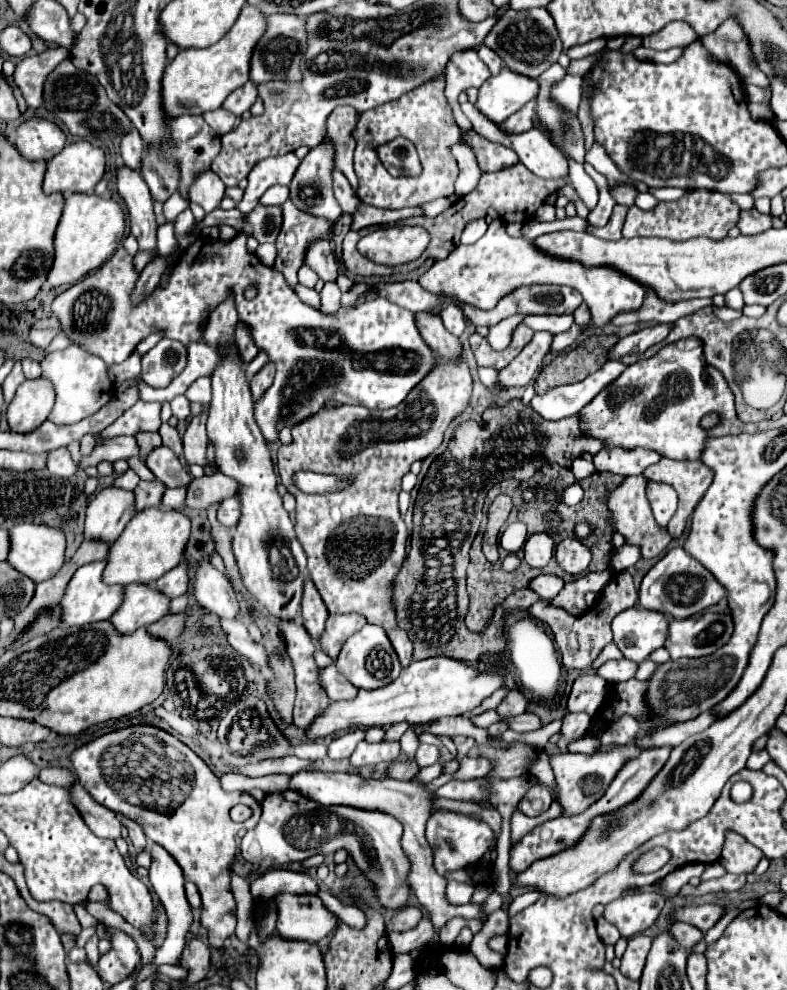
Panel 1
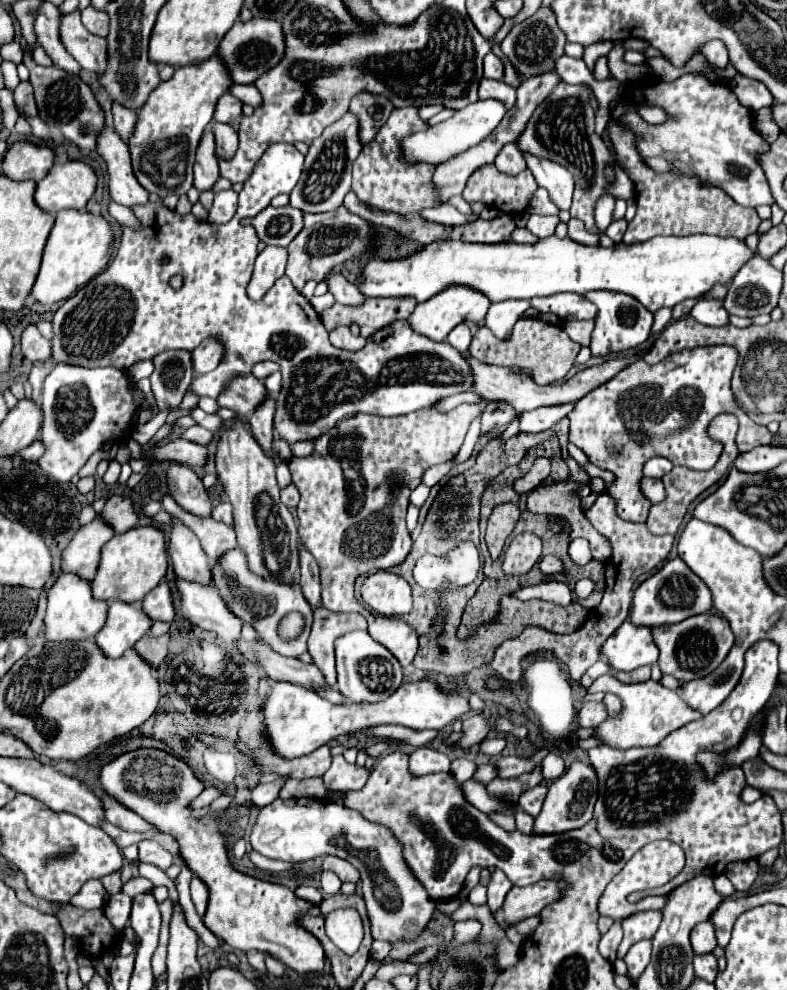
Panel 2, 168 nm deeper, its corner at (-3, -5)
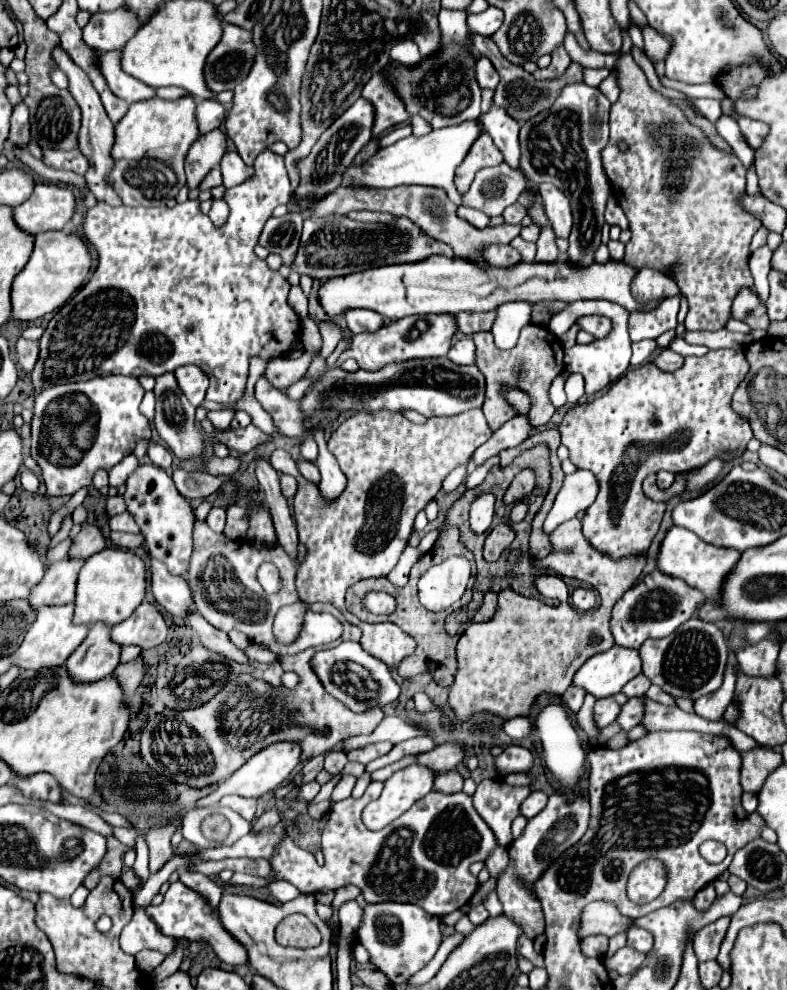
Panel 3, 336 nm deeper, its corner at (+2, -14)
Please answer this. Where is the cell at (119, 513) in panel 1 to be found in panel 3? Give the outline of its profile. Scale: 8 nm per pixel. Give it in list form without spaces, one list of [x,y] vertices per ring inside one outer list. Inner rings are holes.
[[[70,557],[52,563],[50,569],[44,573],[44,579],[32,589],[32,595],[28,597],[32,601],[32,607],[38,609],[42,605],[72,603],[76,599],[76,579],[82,565],[84,559]]]

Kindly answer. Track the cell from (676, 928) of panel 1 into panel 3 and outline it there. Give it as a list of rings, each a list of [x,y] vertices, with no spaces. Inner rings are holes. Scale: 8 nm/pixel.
[[[728,917],[724,919],[718,919],[716,923],[710,923],[708,927],[702,927],[694,939],[692,939],[692,947],[694,947],[694,953],[698,957],[698,961],[710,961],[710,959],[716,959],[718,955],[718,947],[724,939],[724,933],[728,929]]]

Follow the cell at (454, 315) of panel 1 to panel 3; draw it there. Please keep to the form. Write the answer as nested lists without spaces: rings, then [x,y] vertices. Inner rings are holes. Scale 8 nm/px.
[[[462,337],[448,351],[448,359],[454,361],[454,363],[458,363],[458,365],[472,365],[474,363],[474,349],[476,347],[474,347],[472,337]]]

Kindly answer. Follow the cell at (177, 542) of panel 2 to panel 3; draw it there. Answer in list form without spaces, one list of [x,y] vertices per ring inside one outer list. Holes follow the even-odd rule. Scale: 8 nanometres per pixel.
[[[140,465],[126,479],[126,507],[134,515],[140,531],[146,537],[146,547],[154,559],[160,559],[172,575],[188,575],[192,555],[192,525],[194,509],[178,493],[172,477],[156,465]]]

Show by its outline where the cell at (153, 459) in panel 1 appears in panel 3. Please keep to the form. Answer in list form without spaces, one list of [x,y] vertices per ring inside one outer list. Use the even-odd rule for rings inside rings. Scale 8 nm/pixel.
[[[194,519],[194,553],[190,559],[188,581],[192,583],[196,609],[216,629],[220,629],[224,633],[240,631],[252,643],[264,645],[278,657],[296,655],[308,647],[320,647],[320,645],[328,645],[328,643],[336,641],[342,635],[342,623],[330,613],[312,613],[312,611],[306,611],[304,627],[302,627],[296,643],[278,645],[274,641],[274,635],[272,635],[274,615],[278,613],[280,607],[300,601],[294,579],[296,579],[296,567],[292,567],[292,563],[290,563],[288,555],[284,555],[282,547],[272,547],[272,551],[256,551],[256,547],[250,547],[248,541],[228,541],[222,533],[214,533],[206,525],[206,521]],[[264,559],[272,561],[282,573],[280,591],[276,595],[266,595],[266,591],[262,589],[262,585],[256,579],[256,569]]]

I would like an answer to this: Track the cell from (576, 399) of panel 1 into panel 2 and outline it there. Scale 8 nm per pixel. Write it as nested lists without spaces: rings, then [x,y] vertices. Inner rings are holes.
[[[573,404],[565,406],[543,406],[529,412],[517,412],[515,418],[519,418],[519,432],[543,432],[551,428],[551,424],[559,422],[573,410]]]

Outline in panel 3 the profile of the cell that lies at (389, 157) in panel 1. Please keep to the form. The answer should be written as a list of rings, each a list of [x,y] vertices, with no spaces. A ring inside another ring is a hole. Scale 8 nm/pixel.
[[[374,75],[364,85],[362,99],[368,99],[374,107],[372,137],[380,137],[390,127],[408,121],[408,113],[404,111],[404,105],[400,103],[400,99],[396,99],[396,93],[386,83],[384,75]]]

